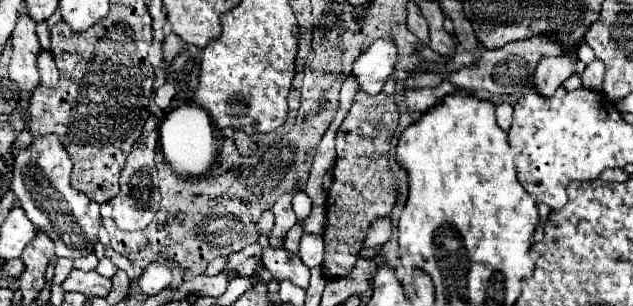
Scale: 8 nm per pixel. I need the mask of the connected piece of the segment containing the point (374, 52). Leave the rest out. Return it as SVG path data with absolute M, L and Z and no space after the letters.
M392 34L376 40L372 48L368 48L368 52L364 52L352 68L352 74L356 76L360 88L368 94L382 92L386 78L396 66L396 56L398 48L392 40Z

